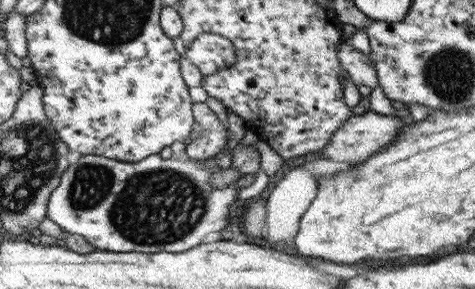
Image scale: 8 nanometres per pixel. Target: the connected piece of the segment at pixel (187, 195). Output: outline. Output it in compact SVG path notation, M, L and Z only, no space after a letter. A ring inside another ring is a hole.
M82 154L75 163L67 166L61 182L50 196L50 219L63 231L85 237L96 249L117 253L187 251L199 245L209 233L223 231L229 218L229 205L237 201L235 187L211 187L211 174L221 170L214 161L218 157L219 154L205 161L179 161L150 155L141 161L127 163L107 156Z

